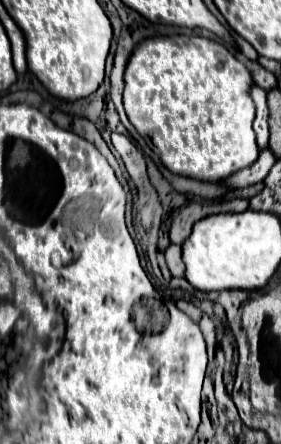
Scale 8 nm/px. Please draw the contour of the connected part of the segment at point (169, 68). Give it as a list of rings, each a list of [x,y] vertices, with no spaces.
[[[158,36],[148,38],[132,52],[124,72],[124,108],[138,134],[150,142],[160,162],[178,176],[204,182],[220,182],[230,174],[254,164],[258,144],[252,130],[254,102],[248,94],[252,76],[220,42],[200,36]]]

